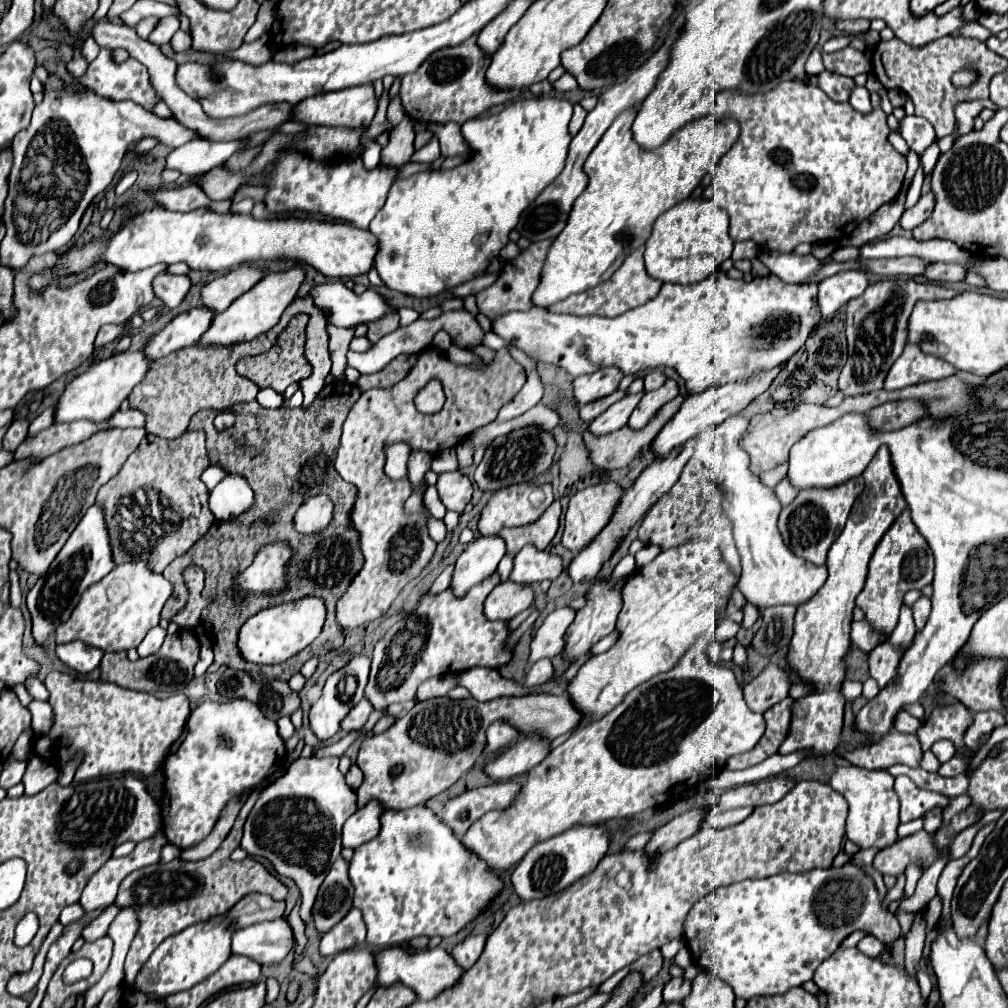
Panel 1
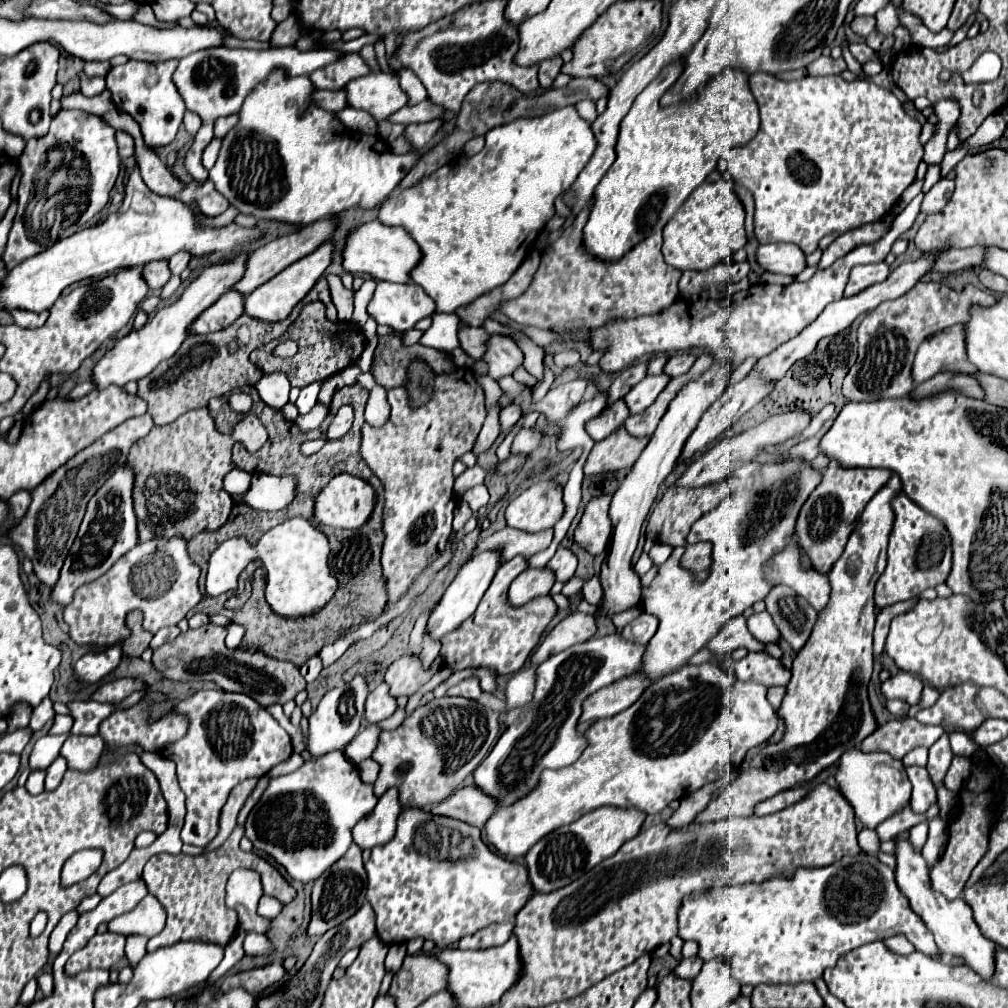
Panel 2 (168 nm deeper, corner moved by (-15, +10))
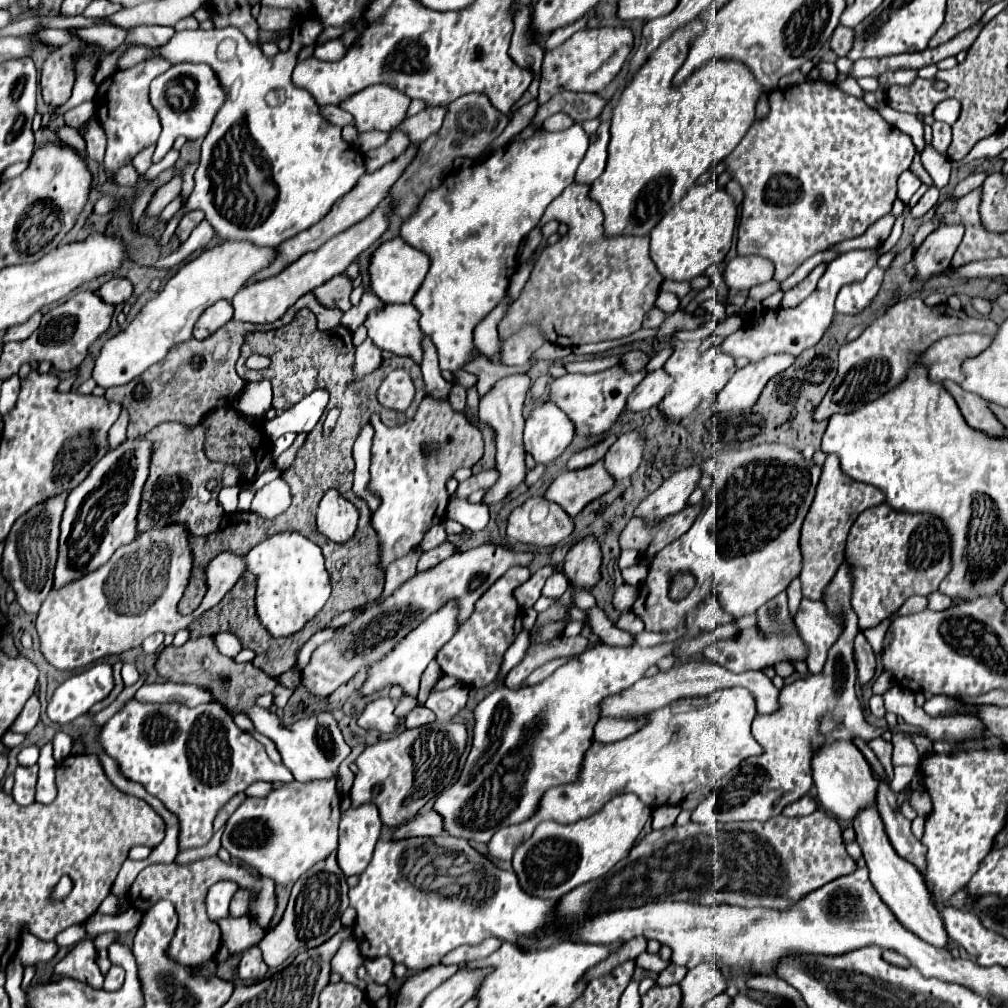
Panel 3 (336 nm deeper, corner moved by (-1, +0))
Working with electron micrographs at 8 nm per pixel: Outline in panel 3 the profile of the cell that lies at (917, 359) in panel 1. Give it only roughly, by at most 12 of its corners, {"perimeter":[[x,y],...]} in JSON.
{"perimeter":[[993,335],[939,339],[923,353],[931,381],[961,383],[963,361],[991,345]]}

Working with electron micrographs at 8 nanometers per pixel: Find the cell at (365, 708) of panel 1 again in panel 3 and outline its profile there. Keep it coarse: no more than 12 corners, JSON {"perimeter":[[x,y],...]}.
{"perimeter":[[379,697],[357,723],[363,729],[393,733],[401,723],[395,703]]}

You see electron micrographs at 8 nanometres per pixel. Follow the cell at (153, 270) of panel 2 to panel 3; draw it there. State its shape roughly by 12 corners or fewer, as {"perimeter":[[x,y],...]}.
{"perimeter":[[109,279],[97,289],[109,305],[125,303],[133,293],[127,279]]}

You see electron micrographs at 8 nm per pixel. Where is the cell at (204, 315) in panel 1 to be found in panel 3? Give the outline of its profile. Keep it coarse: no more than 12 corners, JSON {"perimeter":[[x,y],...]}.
{"perimeter":[[227,299],[213,303],[195,323],[193,337],[205,339],[233,319]]}

